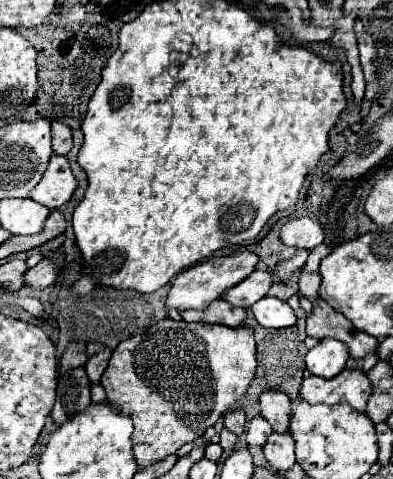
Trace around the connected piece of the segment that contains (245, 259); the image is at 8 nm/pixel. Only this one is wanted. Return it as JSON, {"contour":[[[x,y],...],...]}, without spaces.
{"contour":[[[238,250],[230,256],[224,256],[224,258],[210,258],[206,262],[200,262],[196,264],[194,268],[188,268],[184,270],[182,274],[178,274],[174,280],[172,280],[172,288],[168,292],[168,298],[166,298],[166,310],[204,310],[212,300],[216,300],[226,288],[238,284],[240,280],[244,280],[258,264],[258,256],[250,250]]]}

